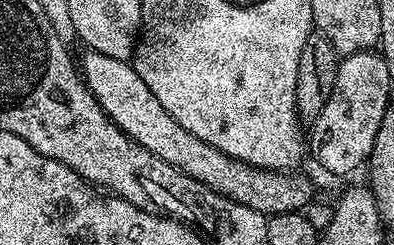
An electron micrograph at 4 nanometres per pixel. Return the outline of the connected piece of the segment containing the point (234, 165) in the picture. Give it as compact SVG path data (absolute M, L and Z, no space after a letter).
M91 50L84 54L79 59L81 77L103 113L128 139L155 153L155 157L167 161L167 165L187 173L187 177L195 177L195 181L207 185L207 189L215 189L215 193L239 205L247 205L266 217L284 211L301 211L314 198L312 185L297 175L301 173L278 173L253 167L235 157L227 157L227 153L219 153L219 149L207 145L207 141L199 141L195 133L187 133L187 129L183 129L183 125L155 101L155 93L147 89L143 77L135 73L130 60L107 57L107 53Z

